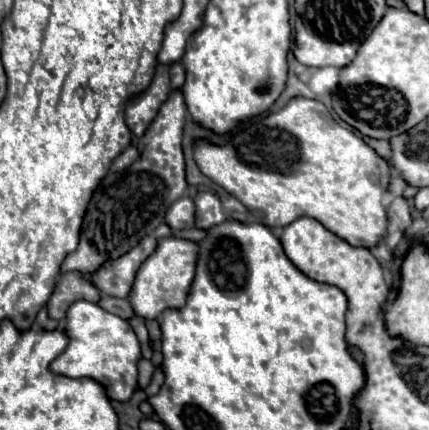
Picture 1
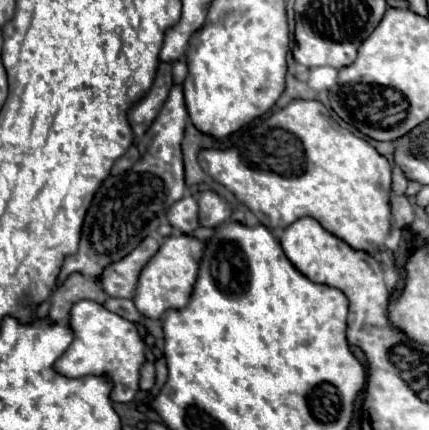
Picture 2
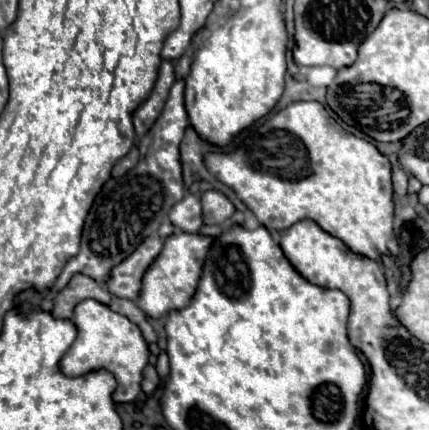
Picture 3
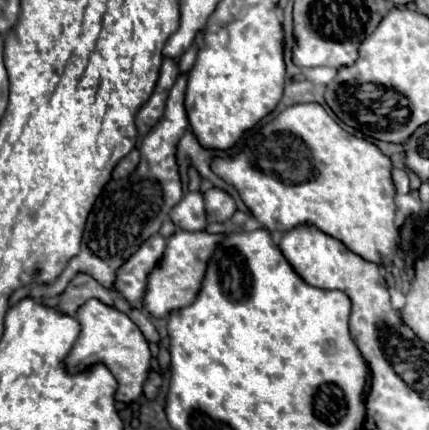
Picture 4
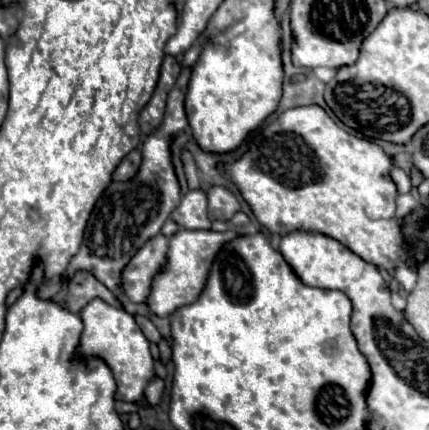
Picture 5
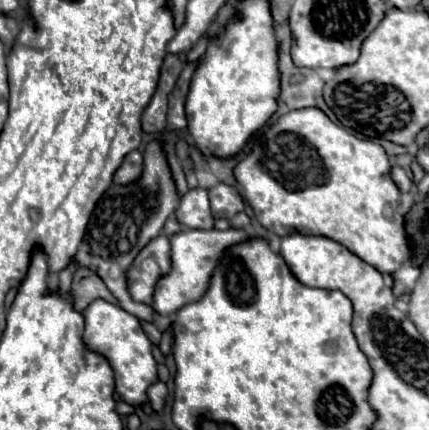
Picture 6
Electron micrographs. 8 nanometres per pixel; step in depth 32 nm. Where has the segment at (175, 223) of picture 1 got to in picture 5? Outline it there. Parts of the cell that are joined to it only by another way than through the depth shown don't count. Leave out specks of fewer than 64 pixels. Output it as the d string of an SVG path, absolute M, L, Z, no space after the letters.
M190 190L182 196L178 208L172 212L172 220L186 230L208 230L208 202L202 190Z

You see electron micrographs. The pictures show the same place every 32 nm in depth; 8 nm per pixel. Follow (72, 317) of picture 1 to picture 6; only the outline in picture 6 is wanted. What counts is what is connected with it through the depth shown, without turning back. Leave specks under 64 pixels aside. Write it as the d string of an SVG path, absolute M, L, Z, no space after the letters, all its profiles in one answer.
M94 300L88 306L88 310L82 312L82 316L86 322L82 336L84 346L90 352L100 352L112 366L116 376L116 398L134 406L144 404L146 390L150 384L158 380L158 374L156 374L156 360L152 356L152 344L146 338L138 318L106 300Z

